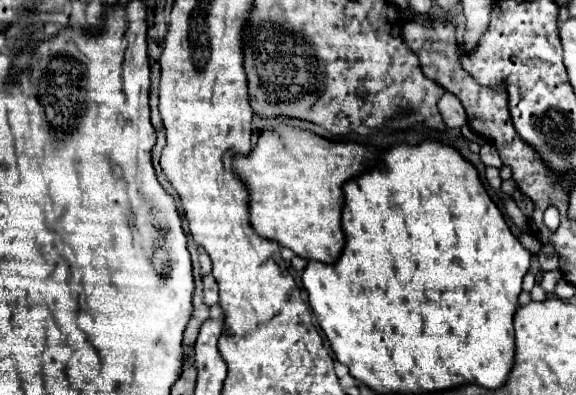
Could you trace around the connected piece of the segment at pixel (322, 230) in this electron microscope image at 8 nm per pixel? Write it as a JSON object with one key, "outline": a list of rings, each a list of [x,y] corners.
{"outline":[[[266,130],[260,134],[258,146],[252,150],[248,158],[236,156],[234,168],[248,184],[250,222],[260,236],[290,248],[304,260],[334,264],[346,244],[342,232],[342,206],[344,206],[342,186],[348,180],[354,180],[356,176],[364,174],[366,170],[372,170],[374,164],[376,164],[376,156],[364,146],[358,146],[354,142],[330,142],[302,130],[290,130],[288,134],[272,134],[270,130]]]}

